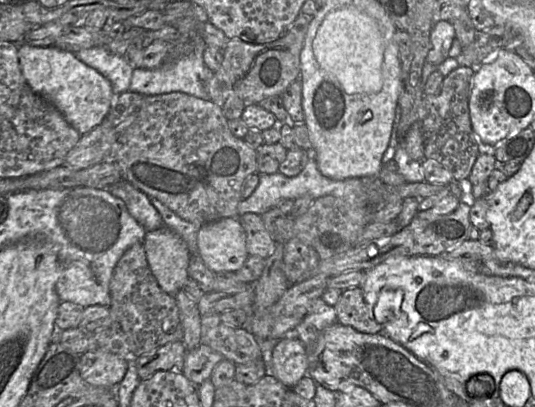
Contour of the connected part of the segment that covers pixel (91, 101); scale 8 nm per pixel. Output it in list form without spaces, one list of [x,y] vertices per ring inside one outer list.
[[[20,43],[18,59],[31,89],[53,104],[81,135],[90,132],[107,117],[115,96],[112,85],[101,73],[79,60],[75,53],[55,46],[36,47]]]

